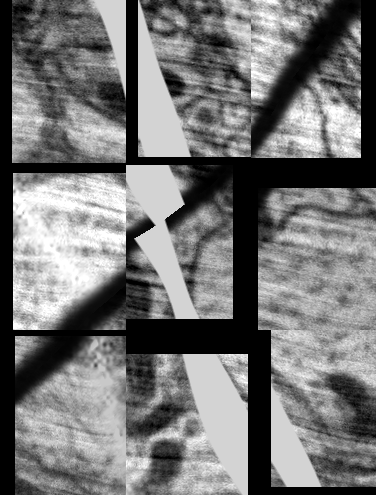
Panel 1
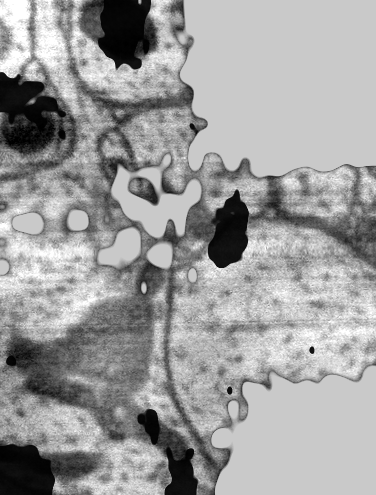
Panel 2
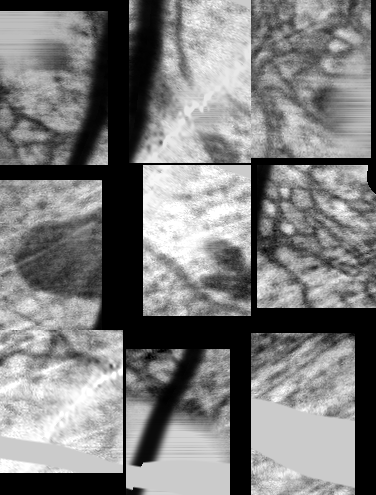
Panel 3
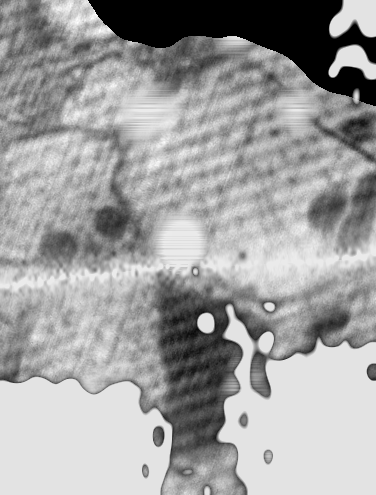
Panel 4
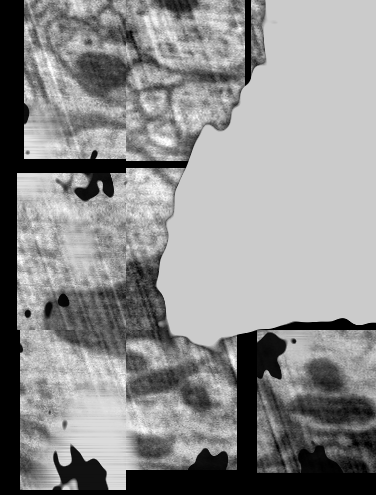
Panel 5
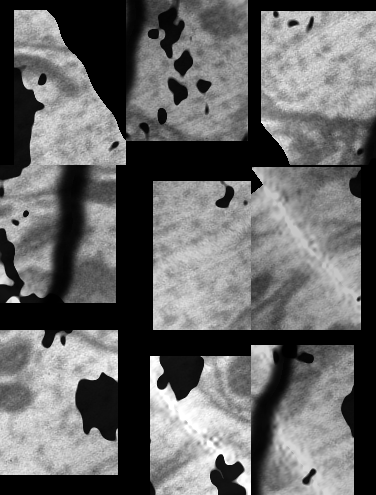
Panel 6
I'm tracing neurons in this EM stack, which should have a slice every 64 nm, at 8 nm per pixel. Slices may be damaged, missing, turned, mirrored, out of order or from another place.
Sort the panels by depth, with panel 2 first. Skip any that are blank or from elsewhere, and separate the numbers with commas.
2, 6, 4, 5, 3, 1

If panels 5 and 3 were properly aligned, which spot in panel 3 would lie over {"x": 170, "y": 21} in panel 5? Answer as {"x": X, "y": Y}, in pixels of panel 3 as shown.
{"x": 49, "y": 83}

